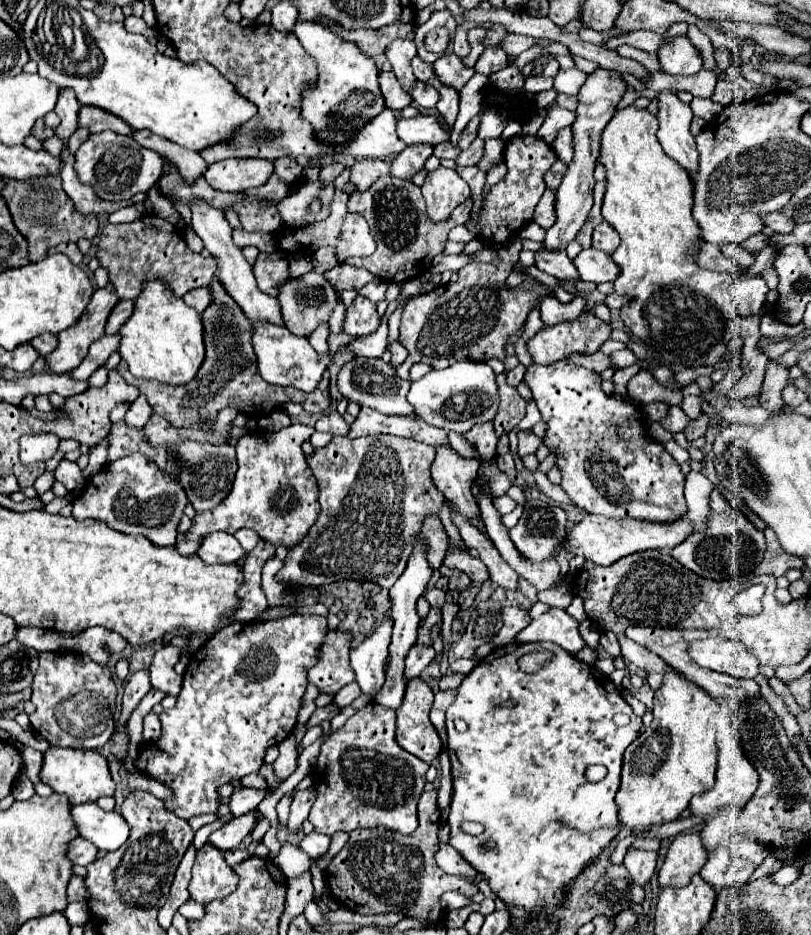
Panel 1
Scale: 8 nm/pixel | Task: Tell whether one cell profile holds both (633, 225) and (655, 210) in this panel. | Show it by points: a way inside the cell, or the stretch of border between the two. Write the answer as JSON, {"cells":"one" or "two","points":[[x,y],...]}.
{"cells":"one","points":[[646,221]]}

